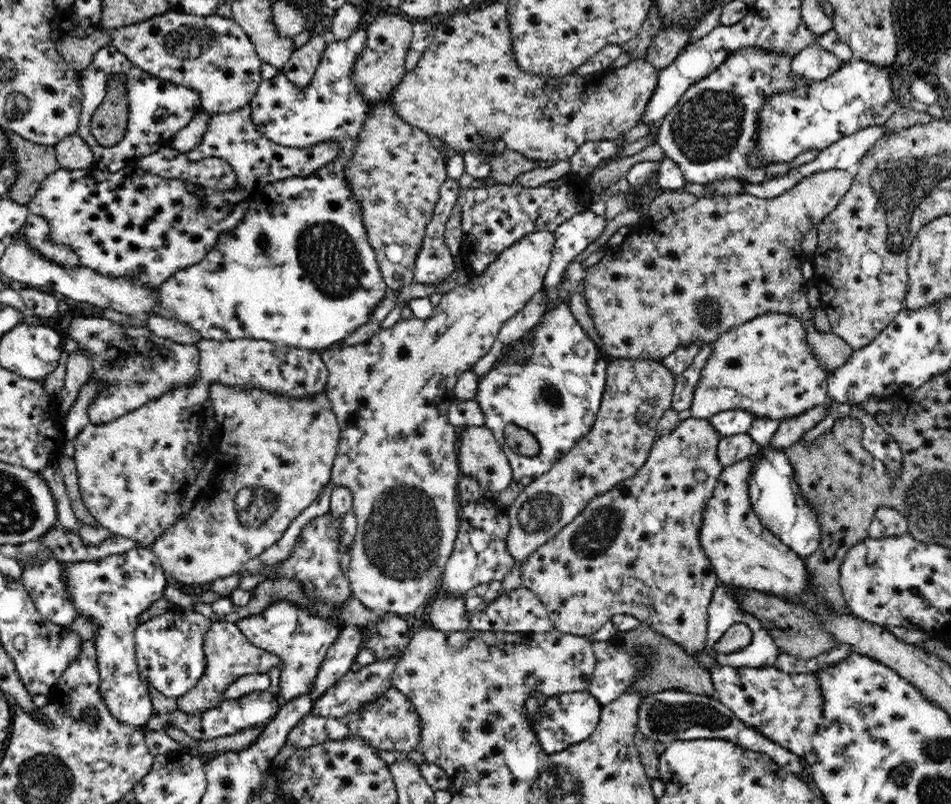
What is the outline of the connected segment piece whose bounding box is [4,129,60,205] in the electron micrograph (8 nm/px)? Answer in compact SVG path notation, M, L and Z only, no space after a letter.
M10 129L4 131L10 139L11 162L17 170L16 180L9 190L9 198L18 204L27 205L46 176L60 169L55 146L25 140Z

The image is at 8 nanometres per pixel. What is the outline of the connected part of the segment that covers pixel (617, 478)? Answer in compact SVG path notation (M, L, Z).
M608 359L606 384L594 426L568 452L562 455L548 472L538 476L507 508L510 528L506 537L507 551L516 562L524 561L531 552L570 524L576 515L585 510L590 500L608 492L615 484L634 476L646 462L657 438L656 428L664 411L671 406L675 376L658 360Z

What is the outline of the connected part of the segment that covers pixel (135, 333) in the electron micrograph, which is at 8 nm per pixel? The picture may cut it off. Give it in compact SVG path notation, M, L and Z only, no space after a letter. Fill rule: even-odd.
M101 316L74 318L64 338L75 338L79 348L91 356L91 379L102 381L102 390L92 400L88 416L92 424L108 424L150 400L156 400L166 392L192 384L198 378L199 348L196 344L180 344L156 336L147 327L125 328L118 322Z

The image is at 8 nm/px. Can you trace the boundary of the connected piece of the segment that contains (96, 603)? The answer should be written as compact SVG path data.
M136 546L128 552L103 557L101 560L68 562L63 564L63 574L65 574L65 582L67 582L67 588L73 597L74 605L78 609L77 618L93 620L99 626L97 636L94 638L94 647L96 647L98 671L100 671L98 688L107 709L110 710L114 718L124 724L144 727L155 713L148 688L140 680L141 673L136 660L134 630L140 626L138 623L140 615L150 608L150 604L154 604L156 600L160 600L164 596L164 590L168 586L166 574L159 564L158 558L149 548Z

